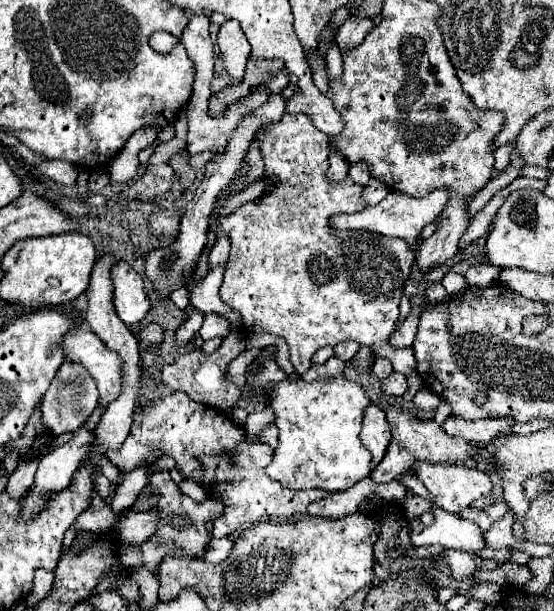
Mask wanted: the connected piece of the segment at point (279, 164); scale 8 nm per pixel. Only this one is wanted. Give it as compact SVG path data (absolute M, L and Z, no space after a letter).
M285 114L285 118L277 124L267 124L263 128L269 128L267 132L257 132L257 136L261 138L261 154L265 160L265 178L269 182L273 182L273 190L265 192L261 198L243 204L241 208L237 208L233 214L225 216L219 224L217 224L217 236L229 234L231 238L231 254L227 260L227 268L225 268L225 278L221 284L221 298L227 306L231 306L233 310L237 310L243 316L245 328L249 328L247 332L271 332L271 334L279 334L287 340L289 348L291 348L291 362L295 366L295 370L299 374L303 374L309 368L309 362L313 358L313 354L323 348L323 346L337 346L343 340L355 340L361 346L369 346L375 358L387 358L393 368L405 376L415 374L417 372L417 360L413 354L413 348L393 348L389 344L389 338L393 336L393 332L397 330L397 320L399 320L399 298L401 298L401 290L409 278L411 272L411 262L417 254L417 250L411 250L409 244L405 240L399 238L383 238L379 234L347 234L347 230L343 234L331 234L331 230L327 230L327 218L331 218L331 214L347 214L347 212L359 212L363 210L363 202L359 202L359 190L361 186L355 186L351 182L351 178L345 178L343 182L331 184L325 176L325 170L329 168L329 136L323 134L321 130L317 130L309 118L305 118L305 114Z

